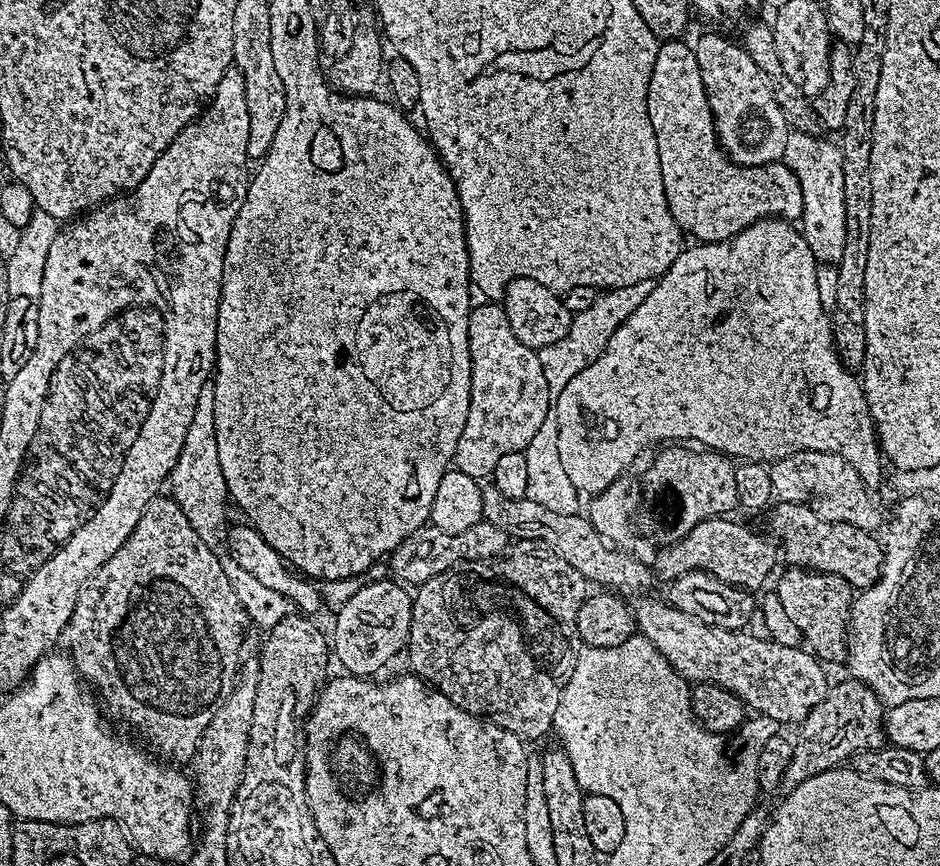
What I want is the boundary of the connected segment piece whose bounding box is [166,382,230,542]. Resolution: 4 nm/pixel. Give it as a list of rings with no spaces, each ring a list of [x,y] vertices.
[[[211,382],[204,384],[202,394],[198,394],[198,406],[194,406],[194,418],[190,418],[190,430],[186,430],[186,442],[182,442],[178,462],[172,467],[166,484],[169,489],[172,487],[171,499],[184,511],[187,527],[192,527],[204,539],[201,541],[212,542],[208,540],[216,540],[223,534],[224,519],[228,516],[228,508],[230,509],[230,497],[226,478],[222,478],[222,466],[218,463],[218,438],[214,430],[214,386]]]

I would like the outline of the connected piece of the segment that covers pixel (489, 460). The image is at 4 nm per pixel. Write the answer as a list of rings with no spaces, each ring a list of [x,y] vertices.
[[[480,304],[468,313],[470,350],[470,410],[454,457],[455,471],[483,481],[491,477],[498,458],[510,451],[523,452],[550,411],[546,374],[535,348],[522,346],[510,330],[503,307]]]

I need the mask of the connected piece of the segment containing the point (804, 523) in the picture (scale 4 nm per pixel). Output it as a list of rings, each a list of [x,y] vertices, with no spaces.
[[[796,502],[800,504],[780,504],[777,506],[776,509],[773,507],[771,509],[772,512],[772,528],[776,531],[776,536],[780,539],[780,544],[778,543],[779,551],[782,553],[783,559],[784,556],[786,559],[789,560],[791,567],[793,569],[805,569],[811,570],[814,572],[833,572],[836,575],[841,575],[842,578],[846,579],[855,589],[860,590],[868,590],[876,584],[875,580],[880,576],[880,567],[884,564],[884,552],[880,549],[879,544],[872,538],[873,533],[869,531],[867,528],[859,528],[858,526],[854,526],[853,524],[847,524],[846,522],[834,522],[833,520],[828,520],[824,516],[820,516],[819,513],[816,512],[815,507],[809,506],[808,508],[806,505],[807,503],[804,502]]]

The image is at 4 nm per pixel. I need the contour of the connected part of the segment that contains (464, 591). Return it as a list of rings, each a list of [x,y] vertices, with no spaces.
[[[480,580],[469,588],[461,583],[454,594],[444,596],[442,614],[432,636],[432,676],[438,691],[459,706],[461,713],[491,720],[531,742],[552,732],[564,683],[572,672],[574,652],[568,649],[563,630],[534,597],[527,596],[523,587],[501,583]]]

